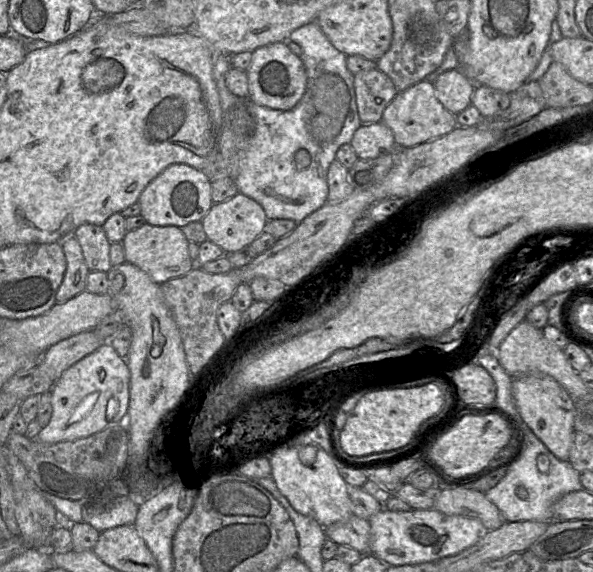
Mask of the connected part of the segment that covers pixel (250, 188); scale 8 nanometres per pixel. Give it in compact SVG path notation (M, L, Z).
M316 22L294 30L288 40L302 48L301 60L306 69L306 91L299 103L291 110L277 110L258 105L250 99L238 98L223 83L222 61L216 57L213 77L217 86L222 115L238 100L246 100L248 109L256 122L256 130L251 143L239 162L239 173L235 179L238 192L262 206L268 220L290 219L296 223L321 208L327 202L327 173L337 150L344 144L350 144L356 130L362 125L356 105L354 75L348 70L347 56L337 50Z

